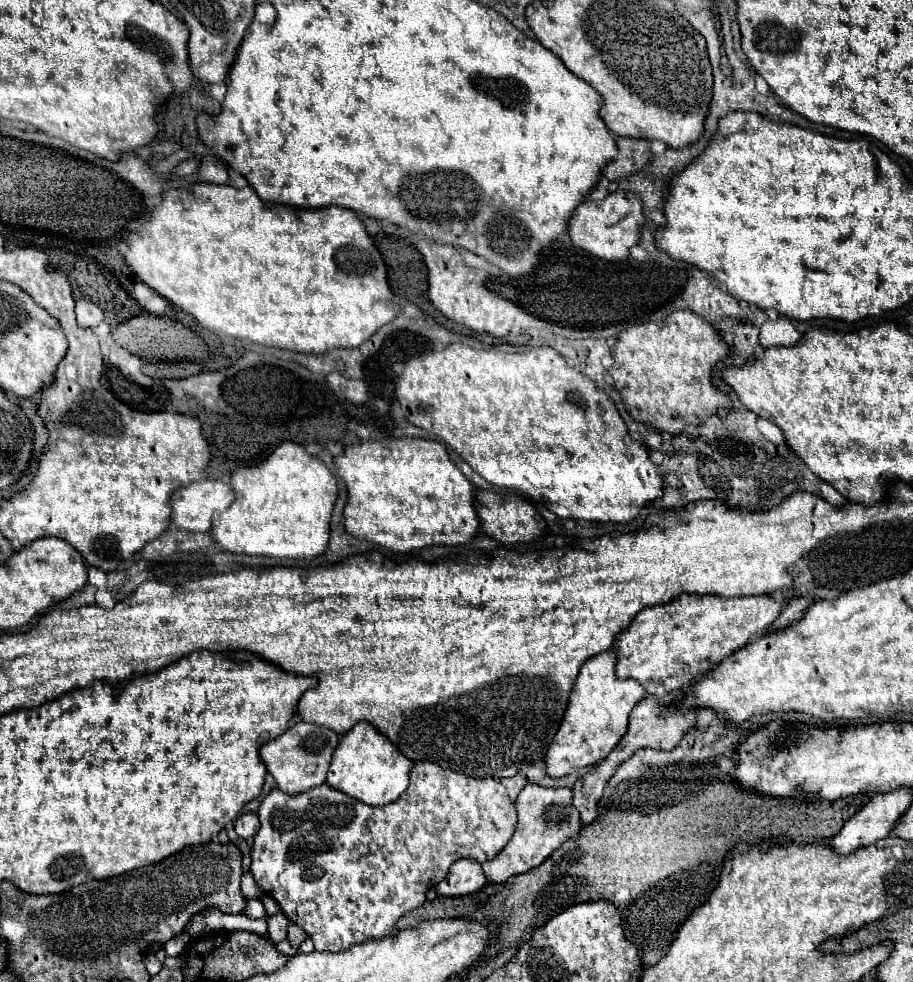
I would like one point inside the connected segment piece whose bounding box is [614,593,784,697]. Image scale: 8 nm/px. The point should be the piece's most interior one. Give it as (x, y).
(667, 647)

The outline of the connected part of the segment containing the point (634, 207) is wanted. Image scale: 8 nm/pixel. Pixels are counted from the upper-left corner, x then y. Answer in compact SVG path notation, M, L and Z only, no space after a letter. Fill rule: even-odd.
M616 191L600 201L584 201L576 207L568 223L568 237L572 245L596 255L604 261L618 261L628 257L628 249L638 243L638 227L642 223L642 205L634 193Z

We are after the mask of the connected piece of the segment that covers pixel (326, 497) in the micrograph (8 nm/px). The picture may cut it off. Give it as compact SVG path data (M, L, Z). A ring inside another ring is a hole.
M280 443L276 449L258 465L238 467L230 475L230 485L236 493L234 503L212 521L212 539L230 553L274 559L312 559L326 551L330 533L330 513L336 501L336 479L330 471L298 443Z

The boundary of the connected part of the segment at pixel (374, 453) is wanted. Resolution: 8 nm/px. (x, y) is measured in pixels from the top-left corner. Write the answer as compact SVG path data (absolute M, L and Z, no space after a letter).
M402 437L388 447L378 447L376 441L362 441L344 447L344 453L334 457L336 475L344 481L348 503L344 507L344 529L348 535L372 541L396 553L410 553L426 545L462 545L478 531L478 517L472 509L472 483L448 459L446 447L438 441Z

